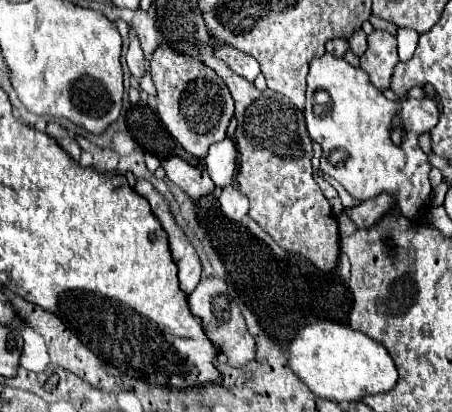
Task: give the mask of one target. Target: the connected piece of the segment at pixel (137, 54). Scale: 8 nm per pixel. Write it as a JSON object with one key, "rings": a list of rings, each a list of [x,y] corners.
{"rings":[[[130,26],[128,38],[130,38],[130,46],[128,46],[128,52],[126,52],[126,62],[128,62],[128,68],[130,68],[132,76],[136,76],[140,80],[146,60],[144,60],[144,52],[140,48],[140,42],[138,42],[138,34],[136,34],[136,30],[132,26]]]}

